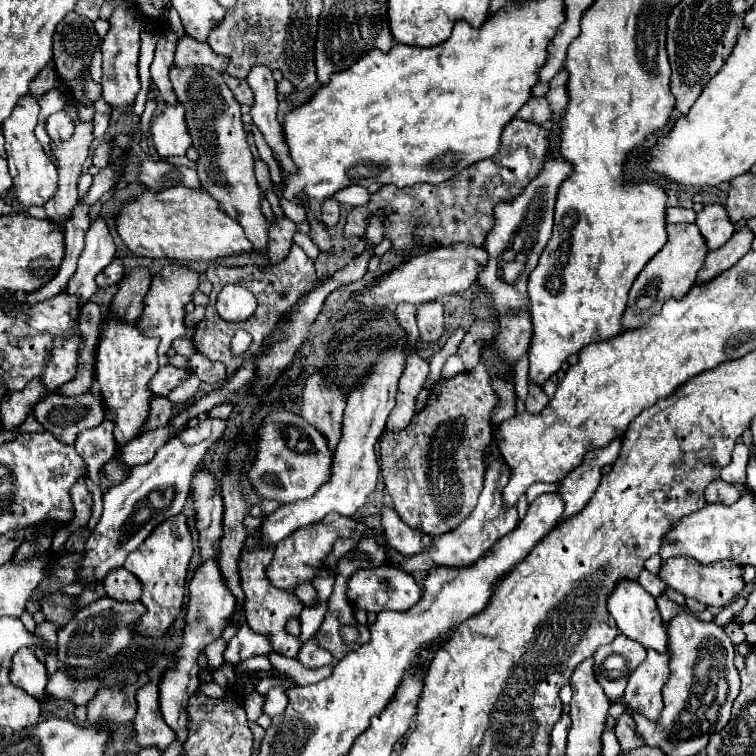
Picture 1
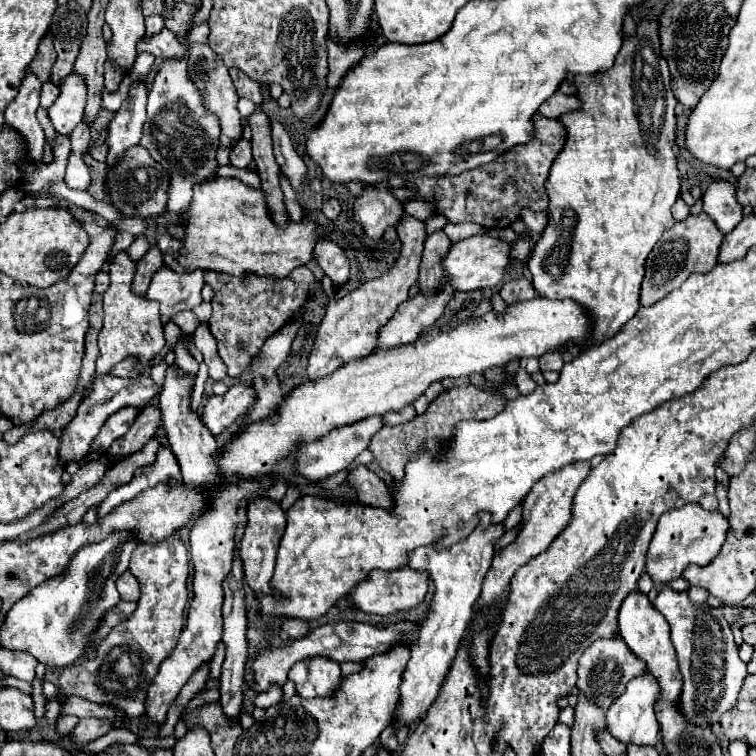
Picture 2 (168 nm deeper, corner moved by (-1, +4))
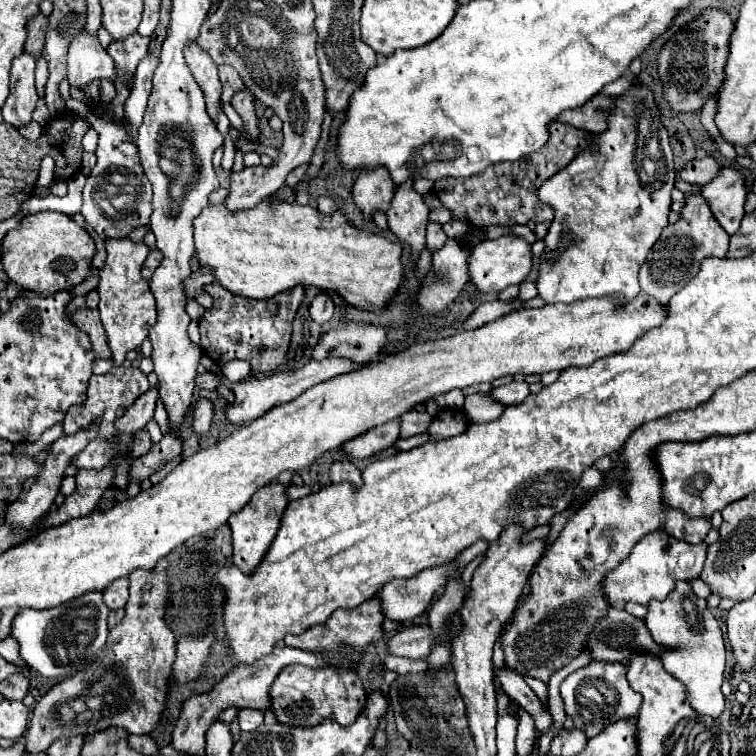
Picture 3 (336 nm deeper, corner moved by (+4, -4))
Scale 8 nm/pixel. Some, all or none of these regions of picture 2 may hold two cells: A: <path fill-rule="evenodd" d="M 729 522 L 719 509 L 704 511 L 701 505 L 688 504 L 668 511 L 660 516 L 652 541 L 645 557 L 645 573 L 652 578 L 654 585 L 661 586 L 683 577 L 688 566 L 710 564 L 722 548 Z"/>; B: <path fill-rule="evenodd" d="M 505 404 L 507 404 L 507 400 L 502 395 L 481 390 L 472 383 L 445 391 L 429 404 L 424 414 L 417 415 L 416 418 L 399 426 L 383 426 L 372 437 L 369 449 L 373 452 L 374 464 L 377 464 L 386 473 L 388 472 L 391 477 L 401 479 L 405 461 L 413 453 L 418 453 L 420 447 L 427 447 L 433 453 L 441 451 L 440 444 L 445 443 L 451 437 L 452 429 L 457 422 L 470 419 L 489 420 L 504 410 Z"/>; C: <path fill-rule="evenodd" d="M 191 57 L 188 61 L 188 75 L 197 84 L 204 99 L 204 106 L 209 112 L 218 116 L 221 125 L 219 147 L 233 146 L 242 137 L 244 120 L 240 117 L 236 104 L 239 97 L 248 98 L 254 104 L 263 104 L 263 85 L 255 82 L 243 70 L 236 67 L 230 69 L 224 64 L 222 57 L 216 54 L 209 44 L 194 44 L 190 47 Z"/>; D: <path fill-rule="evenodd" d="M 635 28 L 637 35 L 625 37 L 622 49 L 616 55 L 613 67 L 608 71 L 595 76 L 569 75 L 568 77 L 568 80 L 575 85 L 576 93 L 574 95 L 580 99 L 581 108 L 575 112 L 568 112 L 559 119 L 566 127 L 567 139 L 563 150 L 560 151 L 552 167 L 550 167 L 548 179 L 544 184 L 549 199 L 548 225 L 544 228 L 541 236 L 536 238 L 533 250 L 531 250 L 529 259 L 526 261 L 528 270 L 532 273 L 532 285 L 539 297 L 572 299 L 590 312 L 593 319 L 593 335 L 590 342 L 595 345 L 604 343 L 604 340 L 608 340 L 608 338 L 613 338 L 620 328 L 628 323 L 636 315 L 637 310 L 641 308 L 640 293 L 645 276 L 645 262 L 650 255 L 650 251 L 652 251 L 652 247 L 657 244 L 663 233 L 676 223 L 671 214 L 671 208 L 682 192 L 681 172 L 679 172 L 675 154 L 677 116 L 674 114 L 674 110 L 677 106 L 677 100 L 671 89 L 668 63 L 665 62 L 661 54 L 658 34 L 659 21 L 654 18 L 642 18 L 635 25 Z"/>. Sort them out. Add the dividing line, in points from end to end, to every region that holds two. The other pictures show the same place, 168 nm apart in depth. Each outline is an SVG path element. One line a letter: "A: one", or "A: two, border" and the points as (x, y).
A: one
B: one
C: two, border (229, 69), (228, 72), (235, 92), (239, 96)
D: one

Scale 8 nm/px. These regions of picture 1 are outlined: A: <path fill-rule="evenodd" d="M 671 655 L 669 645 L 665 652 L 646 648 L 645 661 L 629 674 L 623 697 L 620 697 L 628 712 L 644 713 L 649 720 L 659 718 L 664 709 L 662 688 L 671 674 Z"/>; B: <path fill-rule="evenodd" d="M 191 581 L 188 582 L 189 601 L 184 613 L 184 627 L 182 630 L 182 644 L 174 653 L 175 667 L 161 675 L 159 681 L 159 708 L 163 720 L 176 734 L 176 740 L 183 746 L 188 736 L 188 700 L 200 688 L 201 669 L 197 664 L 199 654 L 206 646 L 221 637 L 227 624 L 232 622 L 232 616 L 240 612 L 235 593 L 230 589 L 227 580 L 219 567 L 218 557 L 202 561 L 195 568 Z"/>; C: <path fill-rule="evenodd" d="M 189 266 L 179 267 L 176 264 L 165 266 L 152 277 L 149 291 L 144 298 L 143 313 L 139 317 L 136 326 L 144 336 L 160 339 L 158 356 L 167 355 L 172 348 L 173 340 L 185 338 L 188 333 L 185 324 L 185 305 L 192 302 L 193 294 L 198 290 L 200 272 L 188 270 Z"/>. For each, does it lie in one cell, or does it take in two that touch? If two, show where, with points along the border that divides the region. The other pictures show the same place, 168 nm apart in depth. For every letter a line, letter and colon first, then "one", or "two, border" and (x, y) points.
A: one
B: one
C: one

